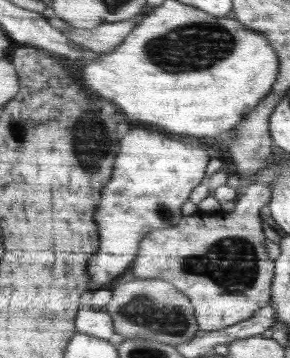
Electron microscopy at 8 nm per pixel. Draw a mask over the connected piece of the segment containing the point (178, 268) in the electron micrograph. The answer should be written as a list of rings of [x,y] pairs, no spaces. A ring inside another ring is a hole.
[[[254,183],[235,200],[232,213],[208,215],[198,212],[184,216],[184,223],[178,223],[176,227],[152,231],[154,235],[143,239],[144,245],[140,246],[132,275],[138,279],[168,279],[168,283],[176,283],[194,305],[195,319],[204,332],[224,330],[252,317],[273,297],[274,261],[264,247],[262,219],[258,215],[270,200],[269,185]]]

